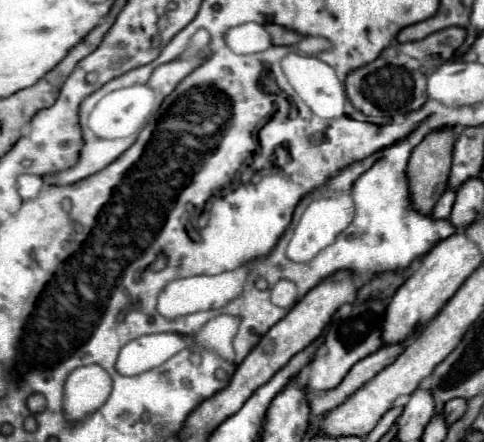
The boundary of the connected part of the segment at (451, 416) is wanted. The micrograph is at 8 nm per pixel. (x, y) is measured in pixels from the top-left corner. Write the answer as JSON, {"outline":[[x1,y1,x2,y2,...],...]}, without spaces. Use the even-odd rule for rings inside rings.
{"outline":[[450,400,444,406,444,422,446,422,446,426,452,426,456,420,460,420,464,412,466,412,466,402,464,400]]}

